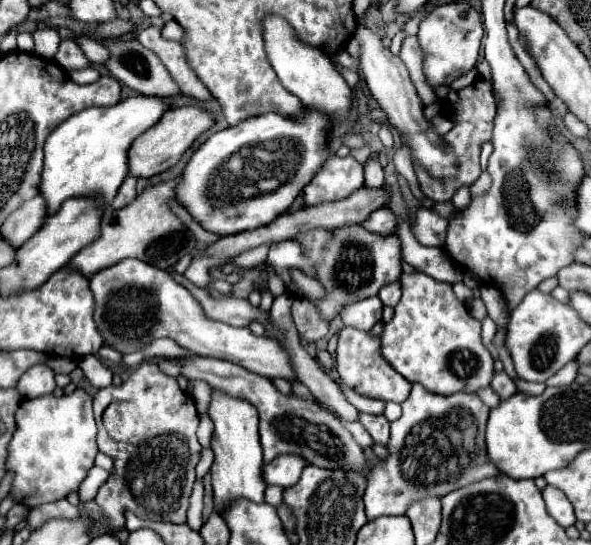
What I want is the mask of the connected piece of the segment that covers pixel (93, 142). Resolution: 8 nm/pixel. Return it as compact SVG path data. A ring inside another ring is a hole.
M134 95L112 107L88 107L58 125L44 145L44 171L40 193L46 199L48 215L60 209L68 197L102 195L110 203L128 175L128 151L138 135L154 127L170 109L170 99Z

